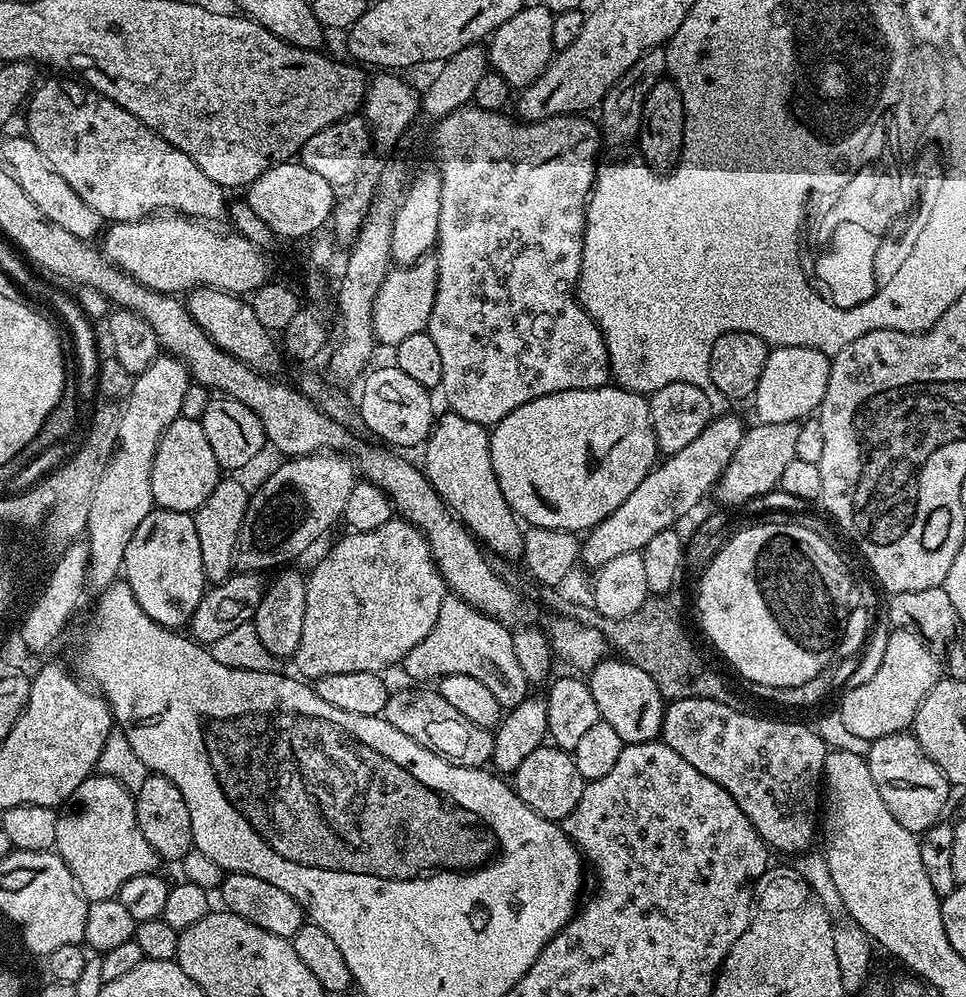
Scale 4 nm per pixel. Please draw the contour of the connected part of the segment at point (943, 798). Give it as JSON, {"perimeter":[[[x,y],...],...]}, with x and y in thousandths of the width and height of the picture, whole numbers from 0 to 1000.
{"perimeter":[[[931,734],[904,742],[899,747],[896,761],[901,780],[905,780],[905,788],[909,788],[909,796],[913,796],[917,812],[921,812],[938,832],[954,837],[976,819],[973,817],[981,806],[983,787],[975,772],[971,772],[969,765],[957,755],[947,738]]]}

